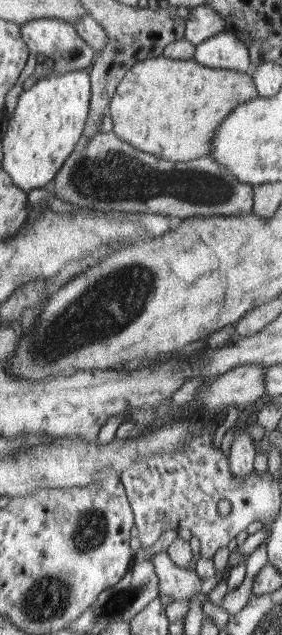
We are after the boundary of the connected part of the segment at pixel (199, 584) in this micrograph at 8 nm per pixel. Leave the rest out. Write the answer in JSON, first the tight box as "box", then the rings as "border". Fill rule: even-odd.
{"box":[151,551,222,602],"border":[[[167,551],[156,553],[151,558],[156,574],[158,574],[158,588],[160,588],[160,596],[168,595],[172,597],[174,602],[191,601],[196,595],[206,595],[220,583],[222,571],[217,571],[210,578],[202,578],[198,576],[196,570],[184,569],[178,567]]]}

